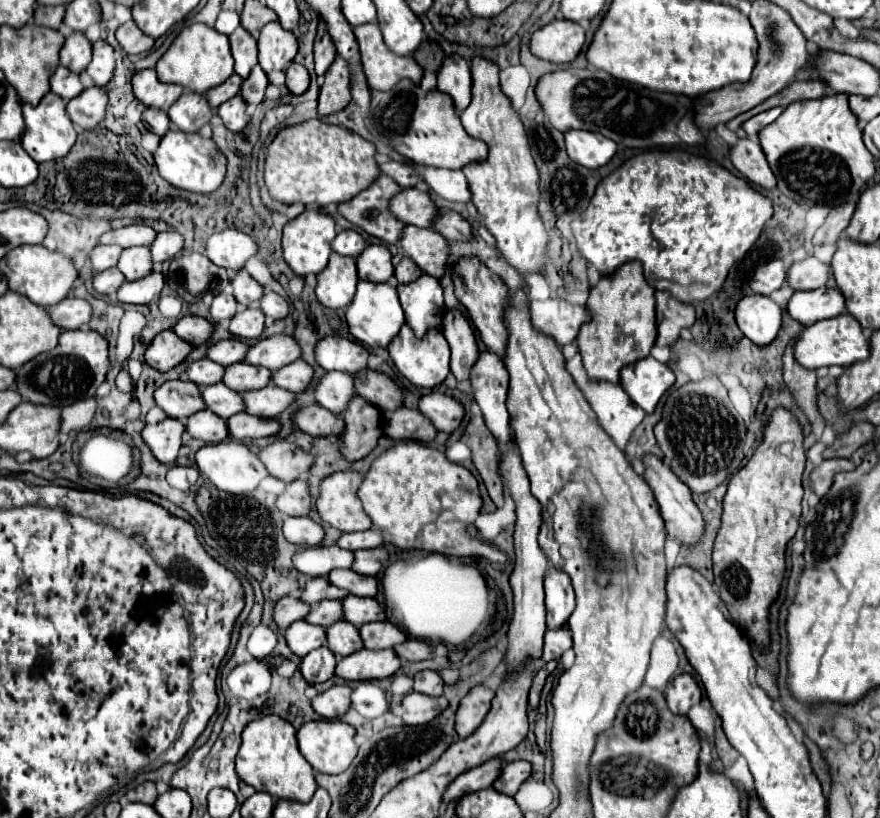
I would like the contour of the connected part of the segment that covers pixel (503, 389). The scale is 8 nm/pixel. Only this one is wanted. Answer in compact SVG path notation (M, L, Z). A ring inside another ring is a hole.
M482 351L472 367L472 395L484 413L486 427L500 445L510 441L510 417L506 409L508 371L498 355Z

